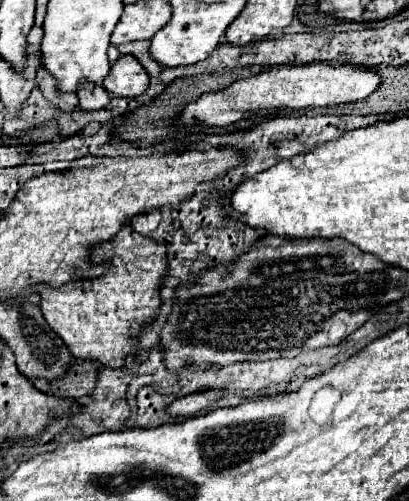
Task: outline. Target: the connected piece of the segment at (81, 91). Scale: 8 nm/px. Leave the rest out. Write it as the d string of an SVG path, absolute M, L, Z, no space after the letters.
M81 80L79 88L77 88L77 96L79 96L79 106L83 110L99 110L111 102L109 92L105 92L105 88L101 84L93 84L87 80Z

